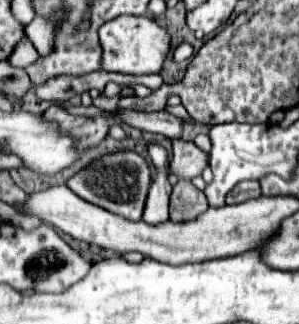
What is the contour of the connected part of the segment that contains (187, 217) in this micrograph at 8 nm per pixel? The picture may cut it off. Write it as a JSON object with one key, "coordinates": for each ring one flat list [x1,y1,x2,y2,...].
{"coordinates":[[179,179,179,181,173,185,171,203,169,203,171,221,175,221,175,223,193,221,193,219,197,219,201,213,205,213,207,209,209,209,209,203,207,203,205,193,199,191,191,181]]}

